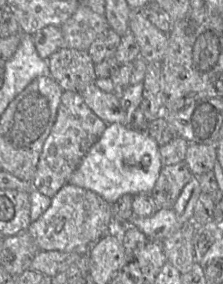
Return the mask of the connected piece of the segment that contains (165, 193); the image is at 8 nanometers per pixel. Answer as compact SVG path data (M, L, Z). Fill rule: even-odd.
M184 161L163 166L150 195L157 210L173 209L183 188L195 177Z

